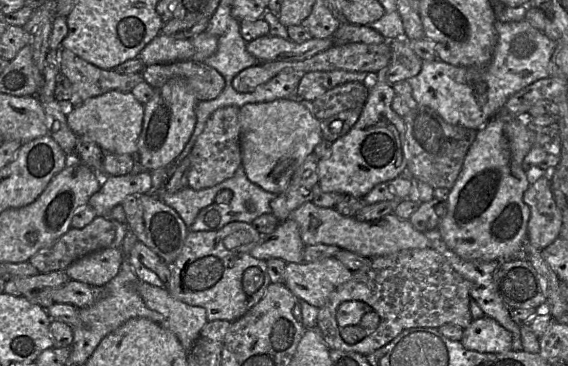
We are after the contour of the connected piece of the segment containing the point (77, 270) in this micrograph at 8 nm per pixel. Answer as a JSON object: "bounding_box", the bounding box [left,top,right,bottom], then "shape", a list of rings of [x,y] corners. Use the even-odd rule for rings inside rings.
{"bounding_box":[65,247,122,287],"shape":[[[109,247],[81,257],[69,265],[65,272],[70,280],[100,287],[118,274],[122,261],[121,249]]]}

